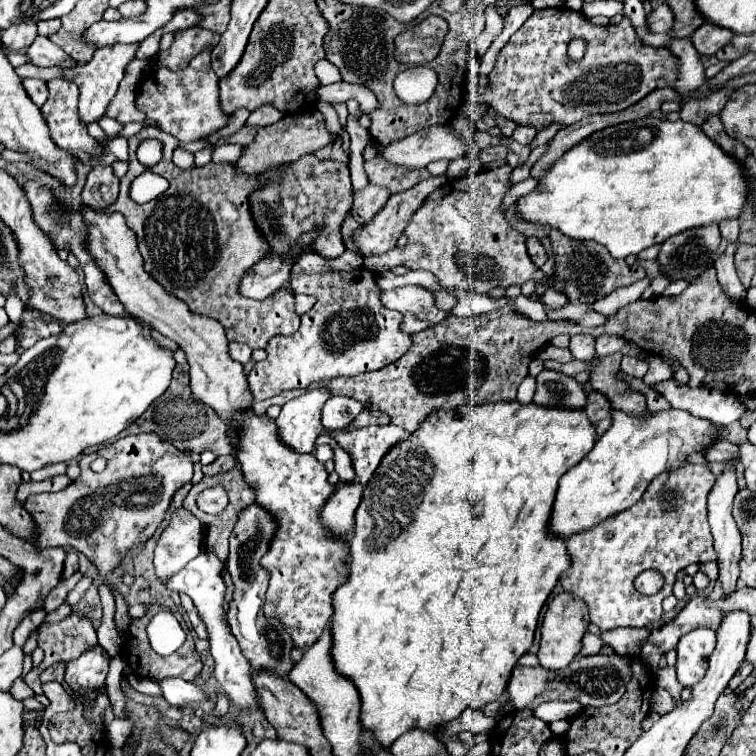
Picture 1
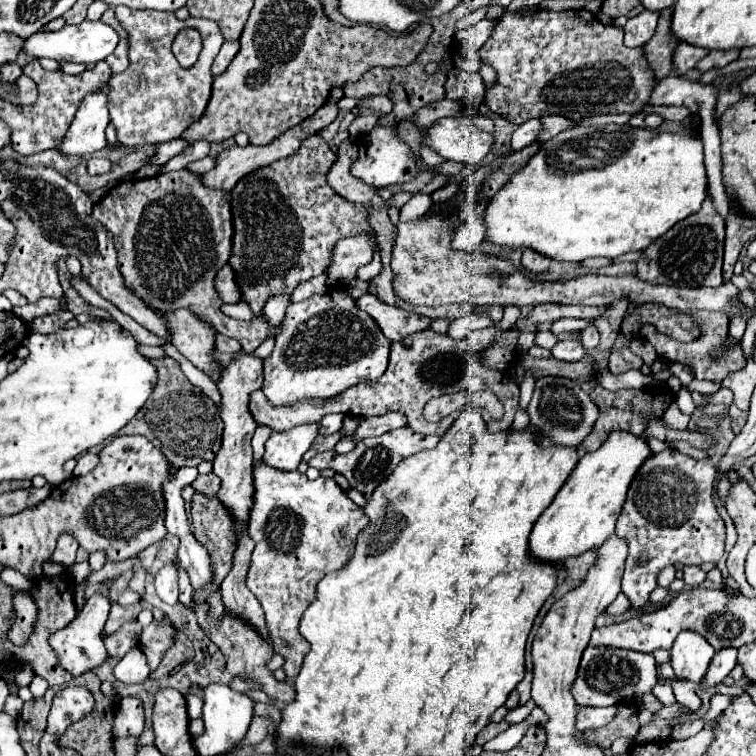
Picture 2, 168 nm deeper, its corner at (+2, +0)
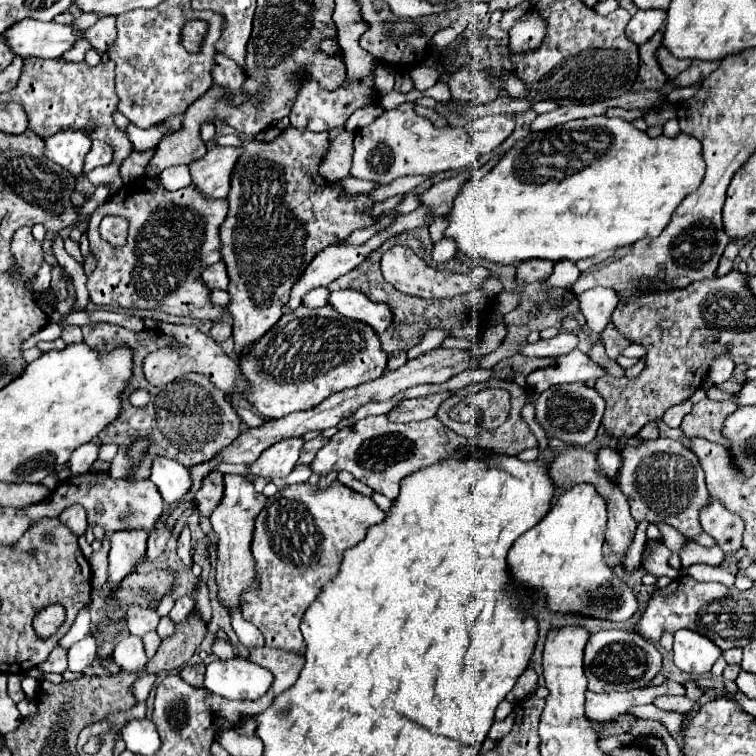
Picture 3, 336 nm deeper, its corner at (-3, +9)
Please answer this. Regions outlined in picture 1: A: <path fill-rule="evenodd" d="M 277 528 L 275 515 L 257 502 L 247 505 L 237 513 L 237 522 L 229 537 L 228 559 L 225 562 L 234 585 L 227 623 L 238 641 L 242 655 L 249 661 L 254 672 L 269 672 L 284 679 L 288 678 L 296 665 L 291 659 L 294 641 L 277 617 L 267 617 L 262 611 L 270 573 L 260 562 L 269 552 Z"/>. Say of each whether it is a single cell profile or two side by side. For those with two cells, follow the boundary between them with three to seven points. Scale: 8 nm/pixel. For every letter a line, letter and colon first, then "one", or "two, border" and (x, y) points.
A: one

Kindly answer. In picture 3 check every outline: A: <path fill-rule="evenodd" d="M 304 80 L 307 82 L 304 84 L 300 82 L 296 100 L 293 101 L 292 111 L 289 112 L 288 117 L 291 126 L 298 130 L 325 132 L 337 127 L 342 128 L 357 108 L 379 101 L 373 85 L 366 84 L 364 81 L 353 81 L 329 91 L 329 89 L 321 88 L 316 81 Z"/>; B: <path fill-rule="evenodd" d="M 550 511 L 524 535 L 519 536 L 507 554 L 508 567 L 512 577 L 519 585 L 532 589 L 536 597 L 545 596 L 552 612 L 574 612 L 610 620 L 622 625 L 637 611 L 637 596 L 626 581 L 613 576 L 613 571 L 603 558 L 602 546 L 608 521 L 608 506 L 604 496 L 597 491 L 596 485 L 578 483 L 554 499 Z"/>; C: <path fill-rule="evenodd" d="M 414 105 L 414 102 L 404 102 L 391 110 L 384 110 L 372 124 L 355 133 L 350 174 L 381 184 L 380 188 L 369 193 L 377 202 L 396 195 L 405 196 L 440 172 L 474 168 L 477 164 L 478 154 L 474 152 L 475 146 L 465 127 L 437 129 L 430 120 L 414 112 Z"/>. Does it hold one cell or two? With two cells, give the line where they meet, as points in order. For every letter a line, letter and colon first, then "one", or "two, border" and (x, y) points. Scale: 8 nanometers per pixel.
A: one
B: one
C: two, border (428, 177), (423, 174), (408, 174), (381, 185)

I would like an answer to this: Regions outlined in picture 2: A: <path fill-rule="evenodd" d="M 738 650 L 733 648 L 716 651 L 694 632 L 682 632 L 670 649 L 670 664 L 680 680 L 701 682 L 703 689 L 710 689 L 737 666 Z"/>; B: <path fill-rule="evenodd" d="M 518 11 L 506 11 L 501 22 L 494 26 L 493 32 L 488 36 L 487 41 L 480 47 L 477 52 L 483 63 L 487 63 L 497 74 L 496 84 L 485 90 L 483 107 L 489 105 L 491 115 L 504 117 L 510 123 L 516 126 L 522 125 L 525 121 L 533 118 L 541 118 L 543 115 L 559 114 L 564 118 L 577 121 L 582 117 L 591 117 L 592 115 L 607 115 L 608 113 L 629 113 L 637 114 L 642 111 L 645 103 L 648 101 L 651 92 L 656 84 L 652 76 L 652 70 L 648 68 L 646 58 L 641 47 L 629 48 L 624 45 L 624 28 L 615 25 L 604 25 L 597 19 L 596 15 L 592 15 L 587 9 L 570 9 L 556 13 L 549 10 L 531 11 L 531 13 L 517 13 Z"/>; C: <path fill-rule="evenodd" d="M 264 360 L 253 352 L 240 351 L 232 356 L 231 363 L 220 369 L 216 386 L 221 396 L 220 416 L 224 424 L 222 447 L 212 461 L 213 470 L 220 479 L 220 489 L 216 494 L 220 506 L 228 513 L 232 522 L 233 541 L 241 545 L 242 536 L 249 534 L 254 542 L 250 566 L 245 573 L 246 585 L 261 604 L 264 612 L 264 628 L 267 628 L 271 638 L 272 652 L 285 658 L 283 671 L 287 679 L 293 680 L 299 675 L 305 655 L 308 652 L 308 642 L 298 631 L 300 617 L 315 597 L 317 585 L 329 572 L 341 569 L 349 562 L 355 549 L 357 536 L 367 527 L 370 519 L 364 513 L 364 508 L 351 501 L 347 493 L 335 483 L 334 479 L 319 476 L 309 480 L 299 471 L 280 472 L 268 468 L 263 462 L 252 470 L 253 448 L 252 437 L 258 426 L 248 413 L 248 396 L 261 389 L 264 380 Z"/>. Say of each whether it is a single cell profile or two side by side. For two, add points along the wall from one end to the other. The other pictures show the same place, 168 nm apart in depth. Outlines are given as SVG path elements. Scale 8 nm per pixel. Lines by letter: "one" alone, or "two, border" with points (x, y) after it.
A: two, border (716, 651), (701, 679), (702, 682)
B: one
C: two, border (253, 470), (253, 506), (249, 511), (246, 532)

